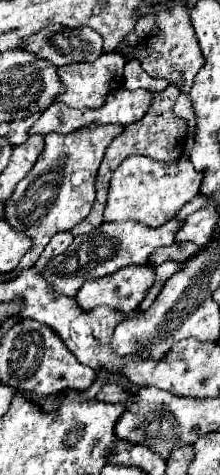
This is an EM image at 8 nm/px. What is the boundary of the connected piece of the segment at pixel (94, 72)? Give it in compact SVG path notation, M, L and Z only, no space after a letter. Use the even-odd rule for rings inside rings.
M107 52L89 64L61 66L57 74L67 90L61 96L57 96L57 100L65 102L71 108L101 108L101 104L105 104L107 100L107 94L123 86L123 66L125 58L117 56L117 52Z

